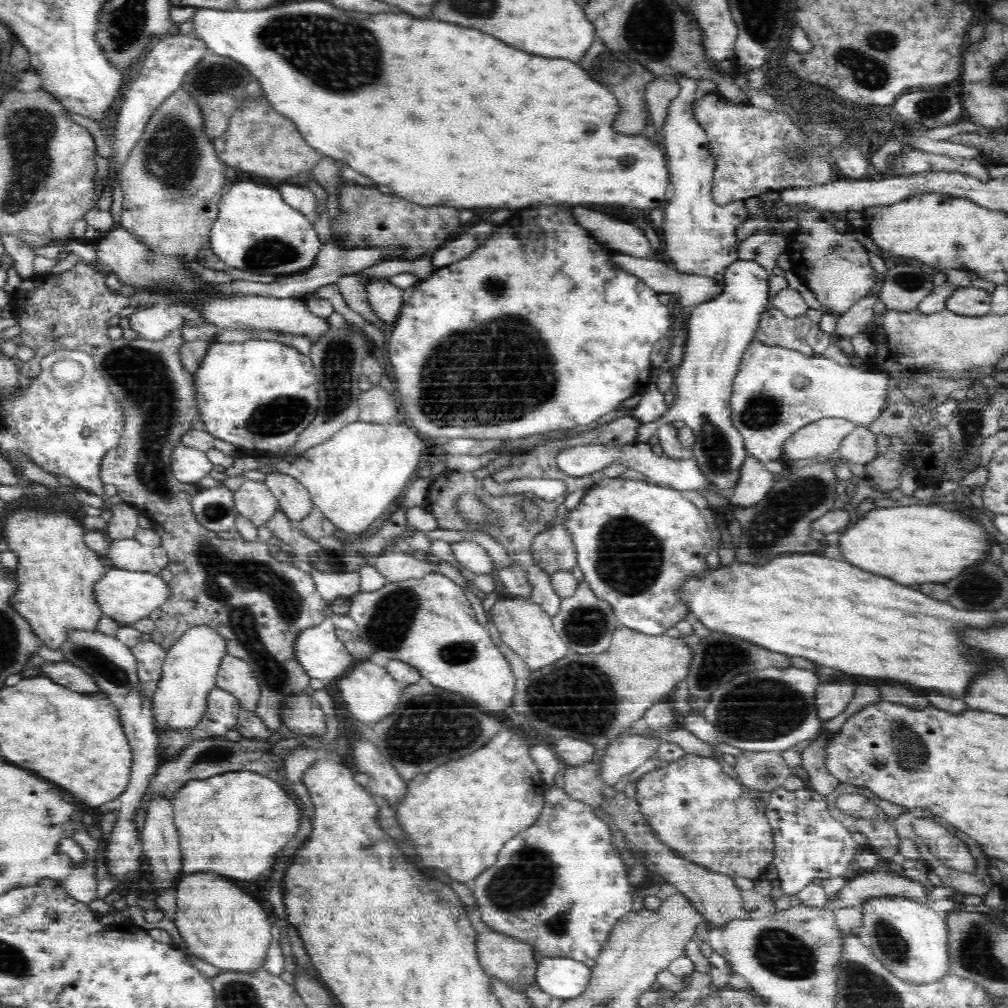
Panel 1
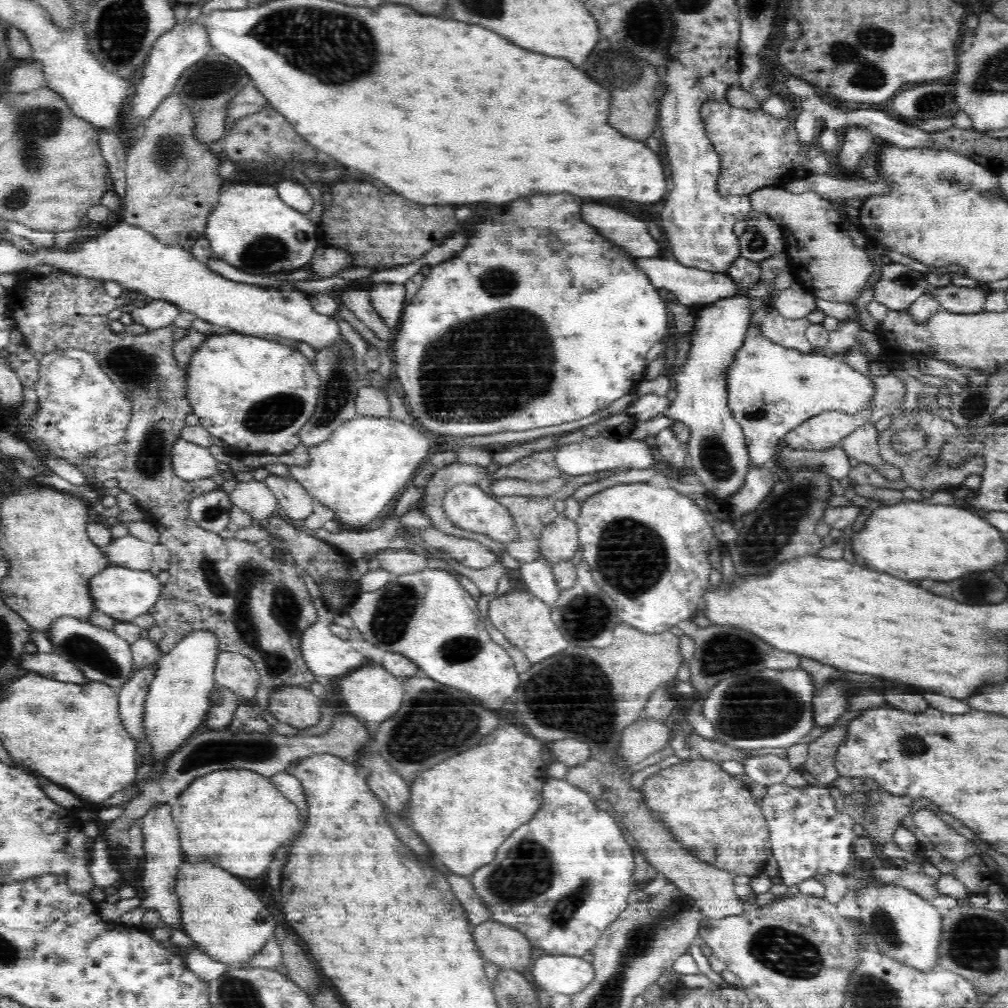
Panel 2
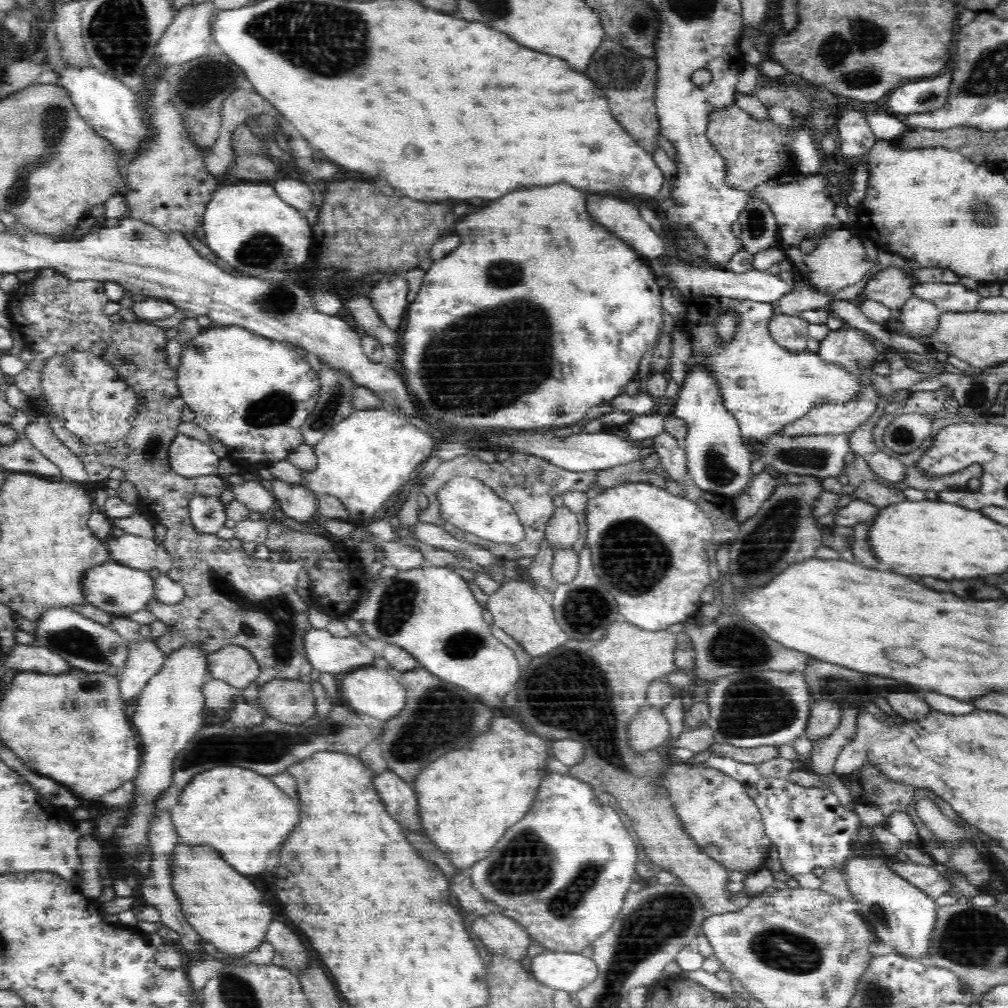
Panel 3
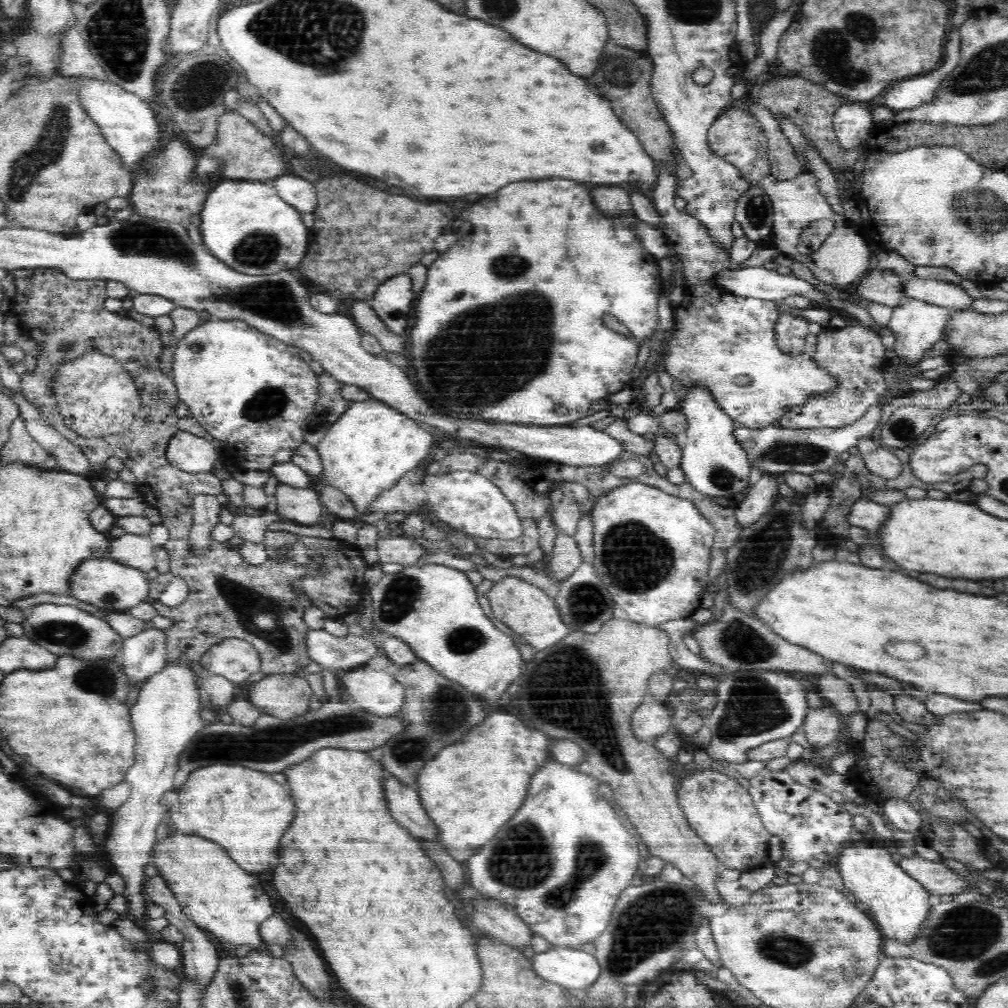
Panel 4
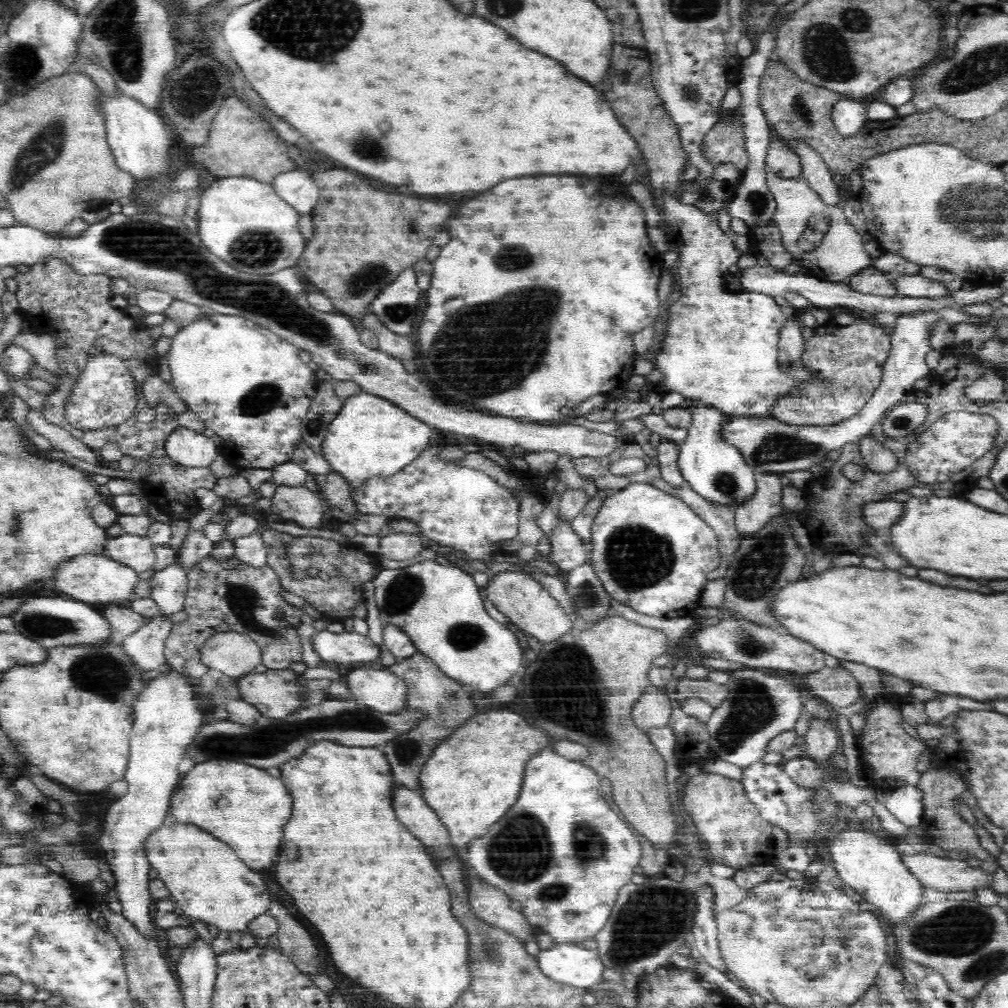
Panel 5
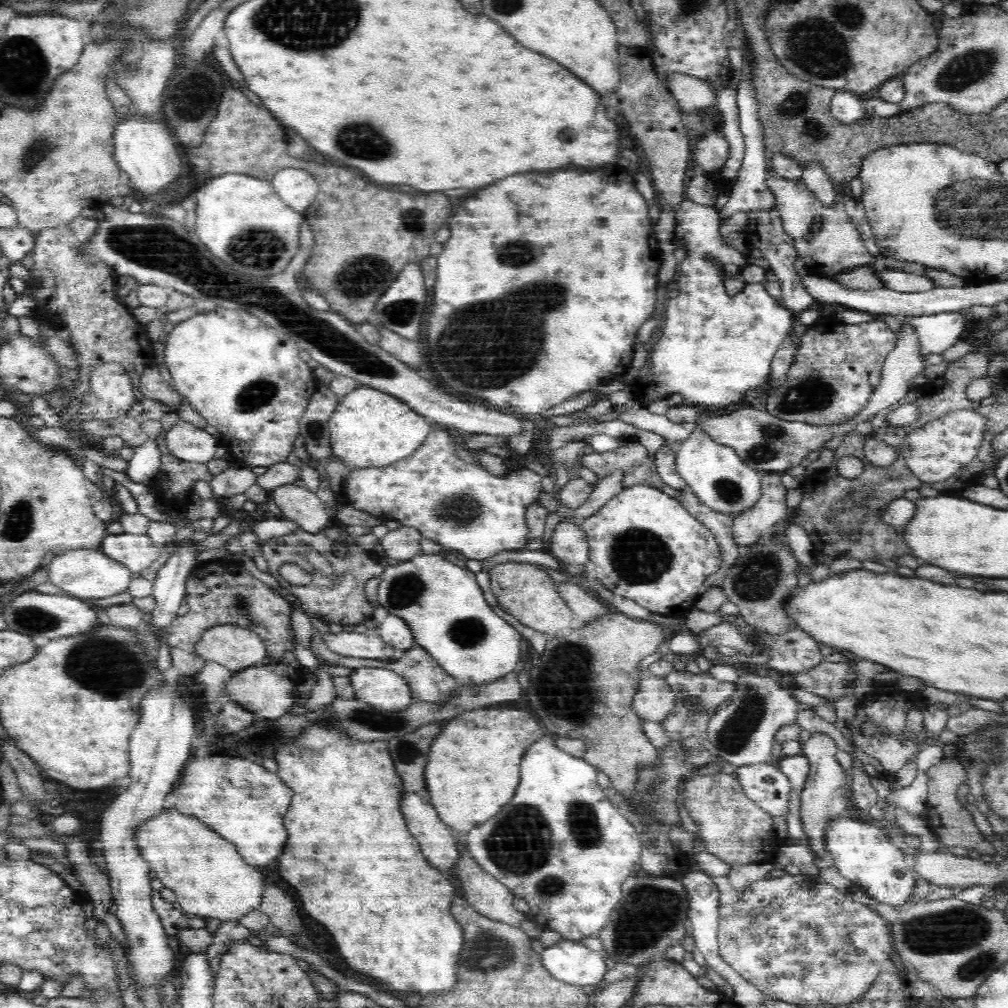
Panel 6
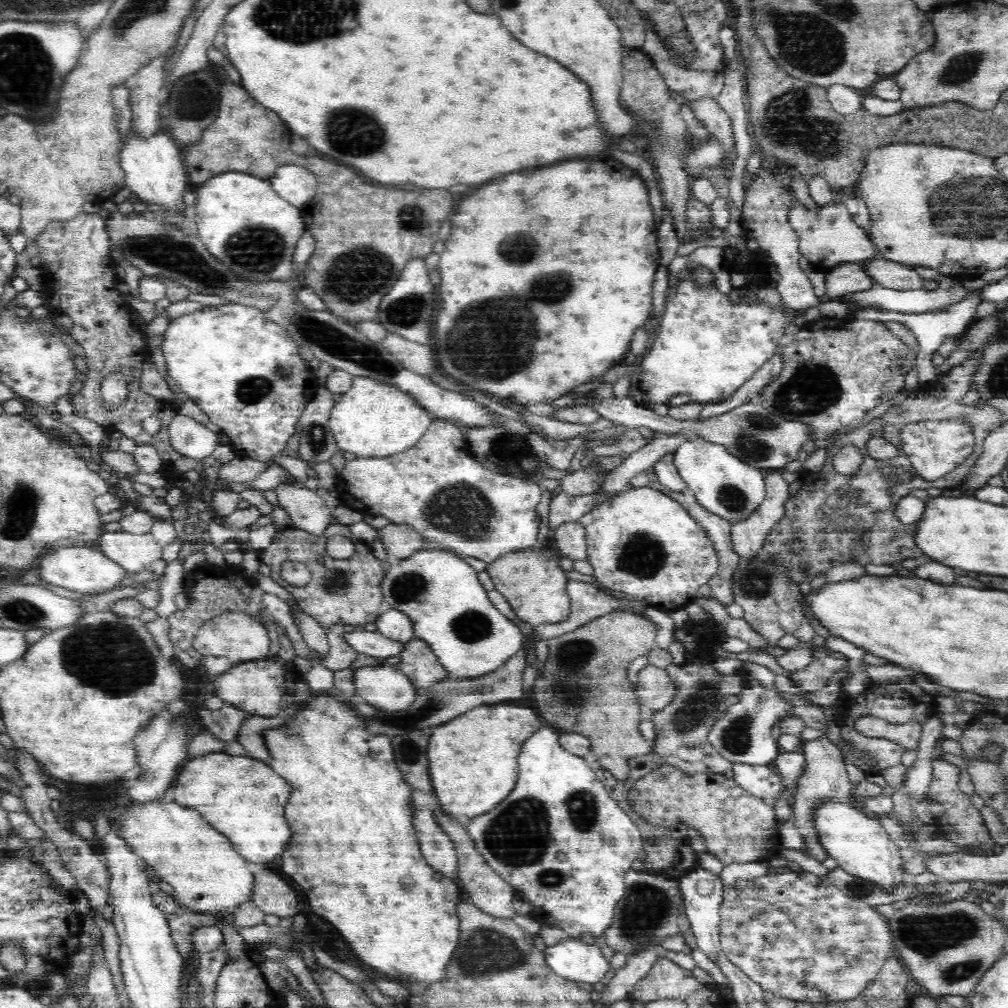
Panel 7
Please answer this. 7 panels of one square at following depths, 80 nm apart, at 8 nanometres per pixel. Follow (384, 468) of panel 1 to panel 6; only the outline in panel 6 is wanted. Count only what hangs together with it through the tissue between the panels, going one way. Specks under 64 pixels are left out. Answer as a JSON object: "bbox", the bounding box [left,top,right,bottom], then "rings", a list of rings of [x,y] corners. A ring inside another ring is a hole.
{"bbox":[330,383,433,466],"rings":[[[358,383],[349,394],[339,397],[330,416],[333,458],[350,466],[393,464],[419,448],[433,425],[432,420],[396,394]]]}

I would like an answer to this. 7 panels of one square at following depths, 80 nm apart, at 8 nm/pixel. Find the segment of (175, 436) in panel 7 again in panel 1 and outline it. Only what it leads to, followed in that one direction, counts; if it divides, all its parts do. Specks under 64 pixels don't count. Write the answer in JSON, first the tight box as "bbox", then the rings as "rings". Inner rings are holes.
{"bbox":[171,444,214,483],"rings":[[[176,444],[171,455],[171,467],[175,477],[186,483],[194,483],[208,476],[214,464],[206,456],[206,451]]]}

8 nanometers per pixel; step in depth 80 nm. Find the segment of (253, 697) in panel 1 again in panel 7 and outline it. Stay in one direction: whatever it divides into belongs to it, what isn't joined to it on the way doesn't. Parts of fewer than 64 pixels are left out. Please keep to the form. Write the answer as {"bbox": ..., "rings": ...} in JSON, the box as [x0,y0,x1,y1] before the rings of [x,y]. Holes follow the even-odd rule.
{"bbox":[192,608,270,664],"rings":[[[228,608],[220,614],[212,616],[212,620],[206,620],[201,628],[197,629],[192,642],[193,647],[202,656],[206,656],[206,654],[226,656],[233,664],[263,658],[270,652],[270,636],[266,626],[258,614],[253,614],[243,608]]]}

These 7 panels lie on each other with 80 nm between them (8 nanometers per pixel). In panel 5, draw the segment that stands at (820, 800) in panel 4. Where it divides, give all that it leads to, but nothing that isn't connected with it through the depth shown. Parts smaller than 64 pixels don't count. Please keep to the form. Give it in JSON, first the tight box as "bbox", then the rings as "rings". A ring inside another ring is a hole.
{"bbox":[740,762,819,851],"rings":[[[760,762],[743,767],[740,782],[747,797],[760,811],[760,815],[764,816],[764,819],[786,831],[789,836],[798,833],[804,841],[804,845],[813,851],[815,842],[813,842],[812,835],[815,834],[819,822],[809,804],[813,792],[794,784],[794,781],[783,771],[780,763],[764,764],[764,762]]]}

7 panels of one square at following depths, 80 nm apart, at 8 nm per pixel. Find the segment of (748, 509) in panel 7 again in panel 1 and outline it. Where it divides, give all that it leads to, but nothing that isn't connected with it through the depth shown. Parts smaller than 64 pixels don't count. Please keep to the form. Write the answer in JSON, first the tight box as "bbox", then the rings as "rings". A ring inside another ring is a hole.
{"bbox":[662,258,769,492],"rings":[[[739,258],[738,260],[736,260],[736,262],[733,262],[727,268],[725,275],[722,277],[722,279],[725,281],[725,291],[723,292],[723,294],[719,297],[716,297],[715,299],[712,299],[711,301],[708,301],[707,303],[696,305],[688,310],[690,317],[690,321],[687,328],[687,331],[689,333],[688,340],[683,350],[683,358],[677,360],[679,369],[676,370],[676,372],[674,372],[674,380],[676,380],[676,390],[678,392],[676,392],[676,396],[672,406],[670,406],[668,410],[664,412],[664,414],[662,414],[662,420],[664,420],[664,422],[670,422],[671,424],[672,420],[677,420],[678,423],[689,426],[692,429],[692,431],[694,431],[694,444],[692,444],[692,448],[688,452],[688,456],[696,462],[696,466],[698,467],[698,469],[700,469],[702,475],[706,477],[706,482],[710,483],[710,485],[712,485],[712,488],[715,488],[715,490],[717,490],[718,492],[735,488],[735,486],[739,483],[740,480],[741,468],[744,466],[744,464],[747,463],[749,456],[748,450],[745,446],[745,438],[742,436],[742,433],[739,431],[739,428],[736,428],[736,425],[734,424],[734,422],[732,422],[731,419],[732,412],[730,396],[732,396],[732,384],[734,376],[736,375],[738,364],[740,364],[742,356],[748,349],[748,344],[751,342],[751,339],[755,336],[756,330],[758,329],[760,317],[763,314],[764,306],[767,303],[767,289],[769,287],[767,284],[766,271],[767,269],[765,269],[763,266],[760,266],[760,264],[754,261],[742,260]]]}

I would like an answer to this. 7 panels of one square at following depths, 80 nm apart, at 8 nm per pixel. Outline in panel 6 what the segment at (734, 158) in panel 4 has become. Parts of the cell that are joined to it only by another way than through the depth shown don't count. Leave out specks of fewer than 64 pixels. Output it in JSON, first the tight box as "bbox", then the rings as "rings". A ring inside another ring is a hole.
{"bbox":[690,132,729,174],"rings":[[[707,132],[693,143],[690,168],[700,166],[707,174],[717,172],[728,156],[729,144],[726,137],[720,133]]]}

